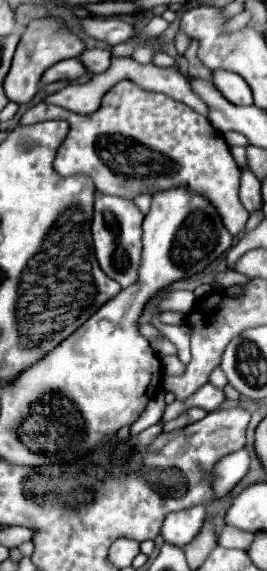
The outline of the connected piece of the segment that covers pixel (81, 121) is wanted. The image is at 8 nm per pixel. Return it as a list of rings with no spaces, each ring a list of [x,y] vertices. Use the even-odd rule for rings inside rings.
[[[118,82],[104,94],[100,108],[92,114],[82,116],[40,102],[20,116],[22,126],[44,120],[66,120],[70,124],[70,132],[54,160],[54,170],[60,176],[82,174],[92,178],[96,190],[126,198],[134,198],[138,192],[154,194],[174,186],[188,186],[202,192],[218,208],[232,236],[244,230],[250,214],[242,208],[238,196],[242,170],[234,162],[224,136],[206,116],[186,104],[164,94],[146,92],[134,82]]]

